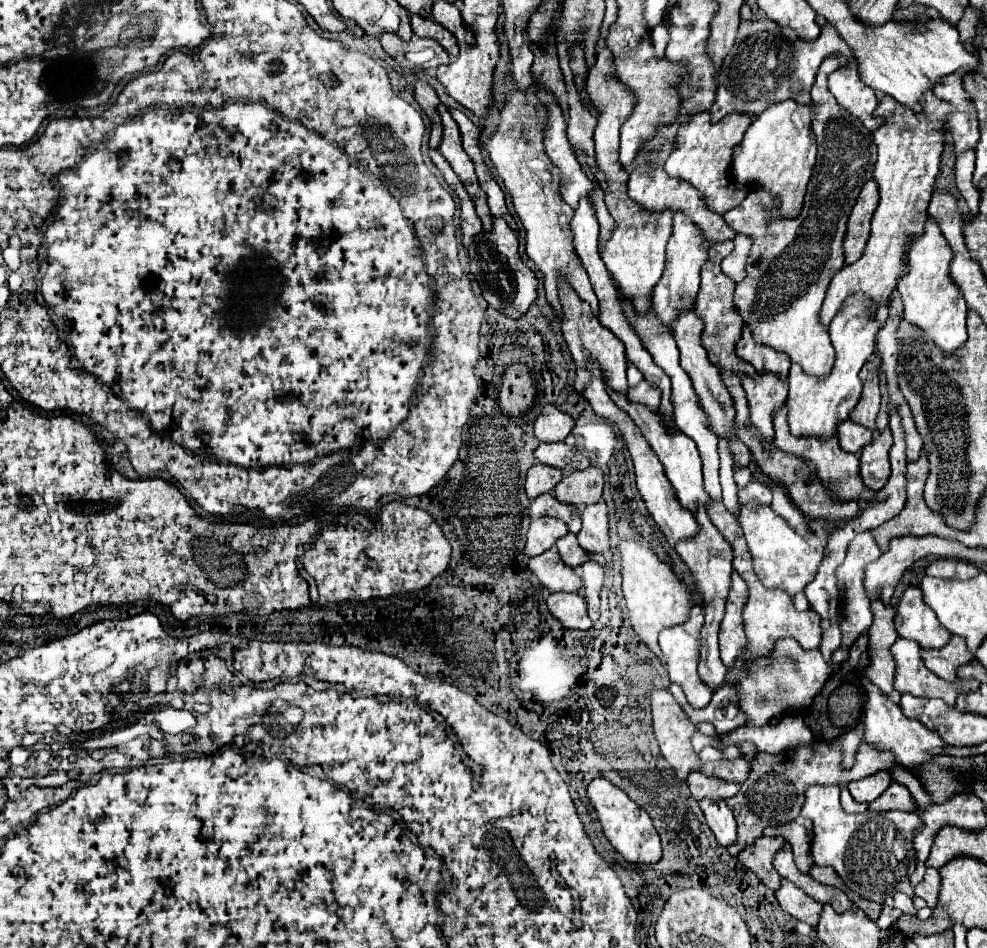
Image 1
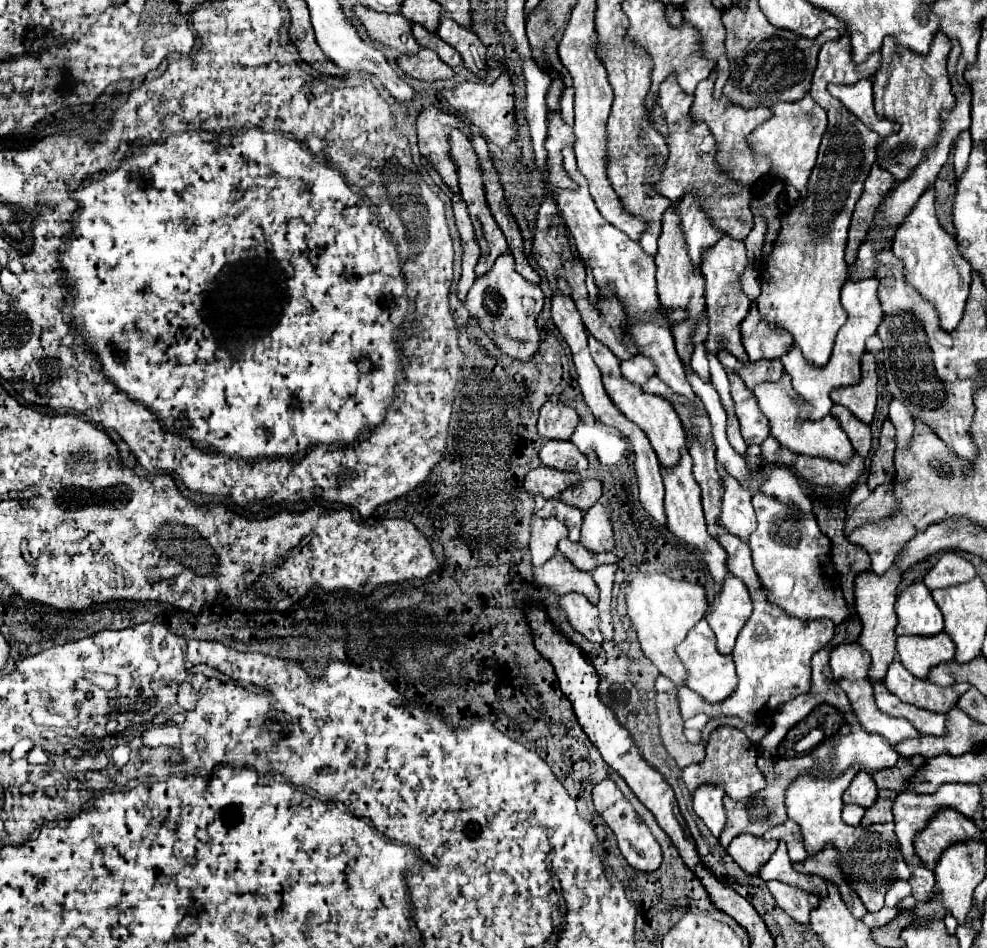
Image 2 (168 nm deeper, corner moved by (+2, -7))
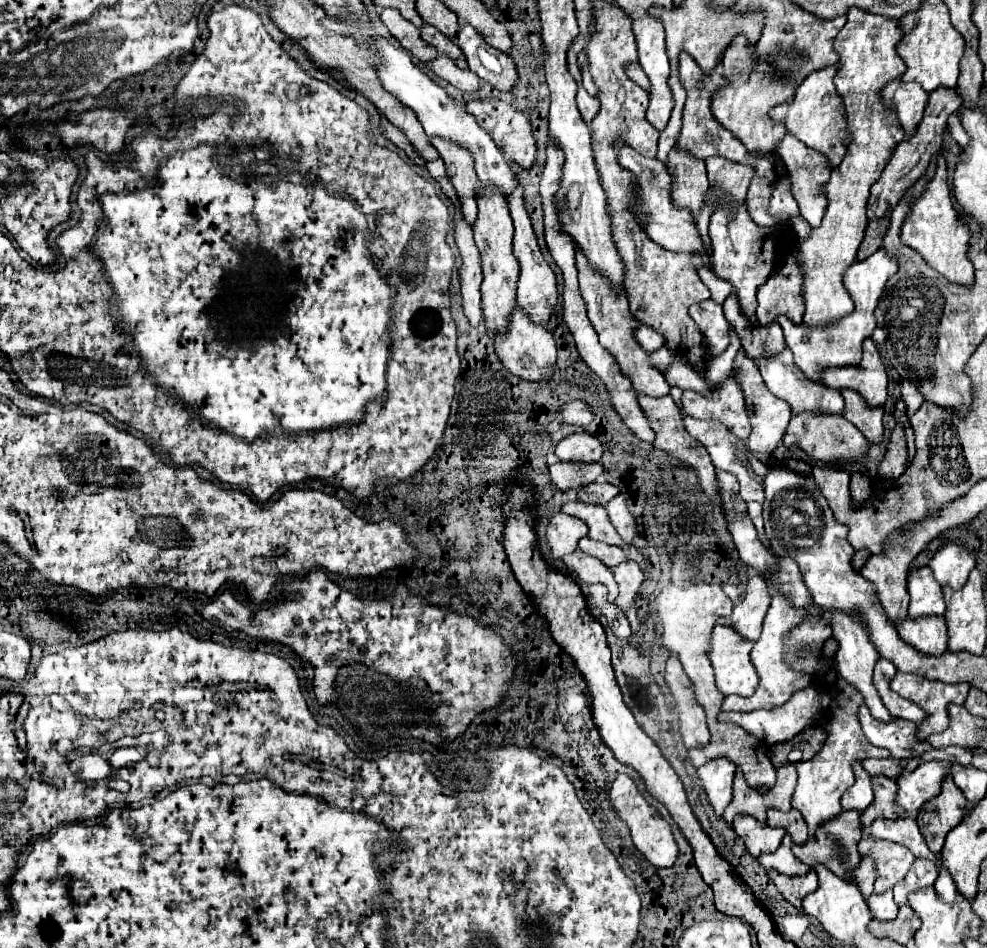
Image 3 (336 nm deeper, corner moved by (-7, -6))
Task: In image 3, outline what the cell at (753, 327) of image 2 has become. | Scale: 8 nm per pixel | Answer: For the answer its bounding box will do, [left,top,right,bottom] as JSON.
[756,255,804,325]

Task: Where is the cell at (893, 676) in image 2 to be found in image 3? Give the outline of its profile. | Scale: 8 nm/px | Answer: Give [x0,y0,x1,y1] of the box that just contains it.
[890,671,970,741]

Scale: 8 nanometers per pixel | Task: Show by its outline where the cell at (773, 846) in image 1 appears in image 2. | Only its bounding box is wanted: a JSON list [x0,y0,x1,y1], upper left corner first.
[727,834,777,874]

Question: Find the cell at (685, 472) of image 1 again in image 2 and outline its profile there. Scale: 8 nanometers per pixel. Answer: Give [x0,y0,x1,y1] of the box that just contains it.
[589,332,687,468]

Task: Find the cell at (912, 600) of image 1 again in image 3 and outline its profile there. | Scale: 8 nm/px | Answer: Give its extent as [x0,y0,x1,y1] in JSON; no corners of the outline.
[908,567,946,619]

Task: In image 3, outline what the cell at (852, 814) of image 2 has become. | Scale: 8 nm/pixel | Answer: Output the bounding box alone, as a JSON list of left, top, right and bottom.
[792,811,862,881]

